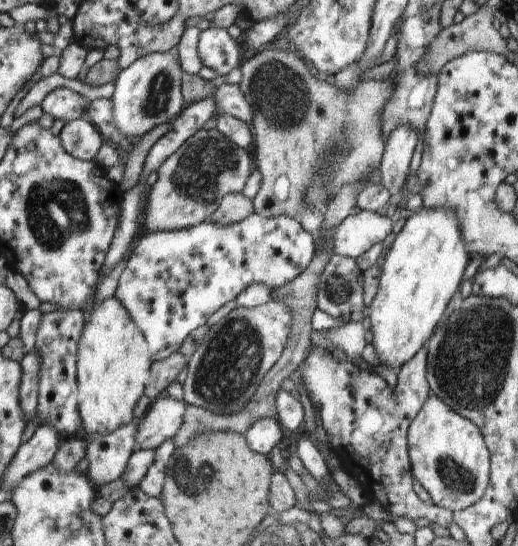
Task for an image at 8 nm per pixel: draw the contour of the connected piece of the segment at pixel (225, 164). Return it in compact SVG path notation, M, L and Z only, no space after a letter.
M202 128L173 155L170 155L156 171L158 179L154 186L148 188L147 203L144 209L144 223L147 231L180 230L203 223L216 211L223 198L223 193L231 189L241 191L245 181L249 179L250 173L250 155L246 150L231 143L216 128L210 131Z

